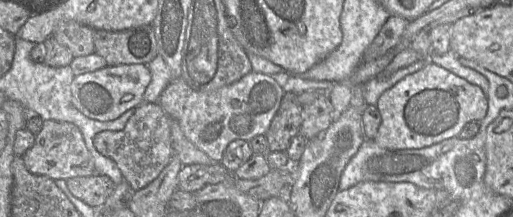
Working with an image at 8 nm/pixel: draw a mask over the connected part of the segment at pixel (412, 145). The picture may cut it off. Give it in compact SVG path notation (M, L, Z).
M428 62L422 69L407 75L386 90L376 104L381 123L373 141L380 147L419 149L458 137L470 121L481 121L488 109L482 89L445 68Z

